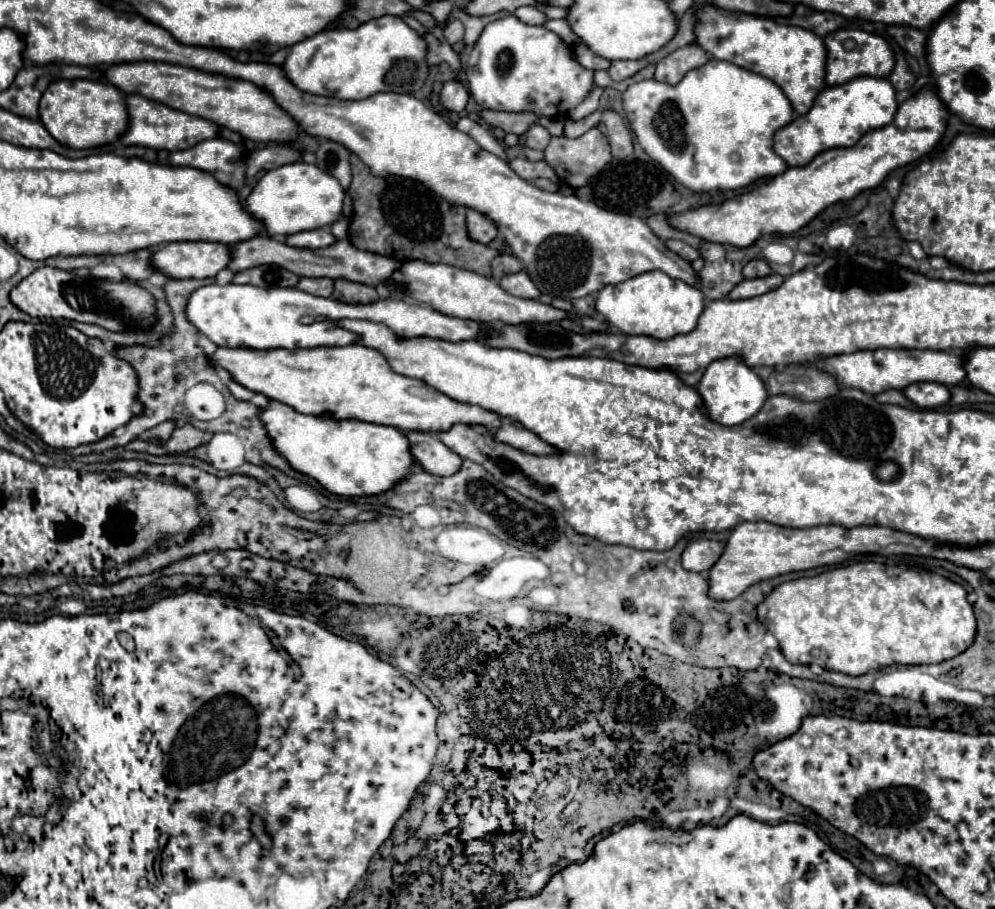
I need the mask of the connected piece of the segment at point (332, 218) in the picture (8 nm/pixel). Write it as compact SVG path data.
M289 163L265 173L257 187L247 197L247 211L265 223L267 235L291 235L329 227L341 219L345 191L333 175L327 175L317 165Z

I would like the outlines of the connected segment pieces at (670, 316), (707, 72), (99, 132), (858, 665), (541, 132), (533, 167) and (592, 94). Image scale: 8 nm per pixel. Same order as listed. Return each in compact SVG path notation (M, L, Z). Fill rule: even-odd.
M649 271L617 285L607 285L597 295L597 313L601 313L623 335L651 335L669 339L695 329L703 311L703 293L679 279L671 279L663 271Z
M711 59L703 67L689 71L675 87L655 79L631 83L623 93L623 109L643 151L677 183L691 191L741 189L757 179L773 177L787 169L787 163L773 151L771 139L777 129L791 123L795 117L789 99L767 77L735 67L733 63Z
M91 79L53 81L41 95L39 119L59 143L73 149L91 149L113 143L127 129L129 121L123 93L109 83Z
M859 561L859 563L851 563L851 565L845 565L845 567L825 571L821 575L815 575L815 577L803 577L803 579L787 581L783 585L775 587L765 597L765 601L759 605L757 613L759 613L759 621L779 641L779 647L781 647L781 651L787 657L789 663L793 663L793 665L819 665L823 669L839 671L839 673L845 673L845 675L865 675L871 669L879 671L879 669L889 667L889 665L941 663L941 661L953 659L953 657L961 655L963 651L967 651L973 645L975 635L977 635L977 619L975 619L975 613L973 613L973 605L967 601L967 591L959 583L953 583L953 581L941 577L941 575L935 575L935 573L915 571L915 569L907 569L907 567L901 567L901 565L881 565L881 563L871 563L871 561L867 561L867 563Z
M539 123L537 125L531 125L525 133L525 147L531 147L531 149L545 149L547 143L549 143L551 135L545 127L541 127Z
M513 159L509 161L509 167L525 181L533 181L537 177L547 177L553 183L559 181L559 177L555 175L553 167L547 161L529 161L529 159Z
M593 87L593 89L589 91L589 95L587 95L575 109L569 111L569 119L579 121L579 119L585 119L587 115L591 115L593 111L597 111L597 109L599 109L599 99L601 99L601 95L603 95L603 87Z

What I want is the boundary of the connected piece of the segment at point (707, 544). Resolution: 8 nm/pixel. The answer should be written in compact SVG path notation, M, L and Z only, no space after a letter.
M695 539L683 551L683 567L695 573L707 573L723 555L725 545L709 539Z

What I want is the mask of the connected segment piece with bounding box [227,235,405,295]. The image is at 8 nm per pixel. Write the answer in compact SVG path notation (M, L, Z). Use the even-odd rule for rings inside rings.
M261 235L261 237L241 241L241 243L231 247L231 259L229 259L227 269L231 269L233 273L241 273L241 271L247 271L247 269L259 267L259 265L279 265L279 267L285 267L287 271L291 271L299 277L347 279L347 281L365 283L371 287L385 285L391 293L405 295L405 287L399 285L397 281L393 281L393 273L401 269L401 263L397 259L391 259L385 255L375 255L369 251L361 251L355 245L351 245L347 239L335 241L331 247L325 247L325 249L297 249L297 247L289 247L287 243L277 241L273 237Z

